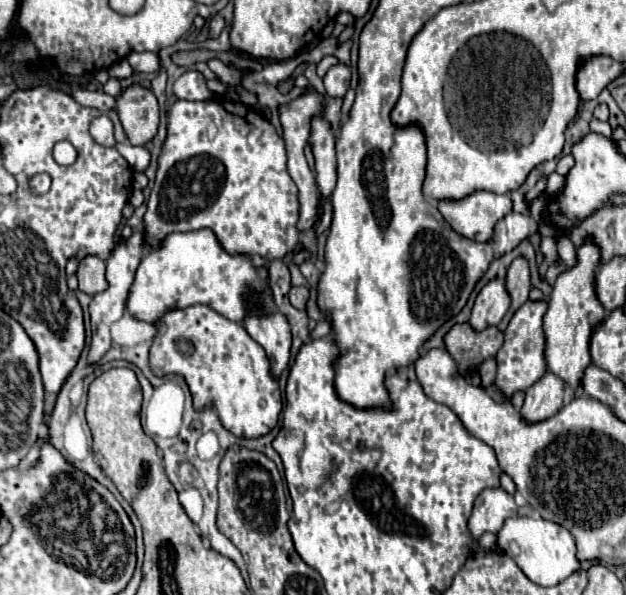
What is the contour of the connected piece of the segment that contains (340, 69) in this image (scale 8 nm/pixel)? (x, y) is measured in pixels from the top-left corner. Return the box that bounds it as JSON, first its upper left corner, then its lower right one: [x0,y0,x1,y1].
[324,63,350,97]

